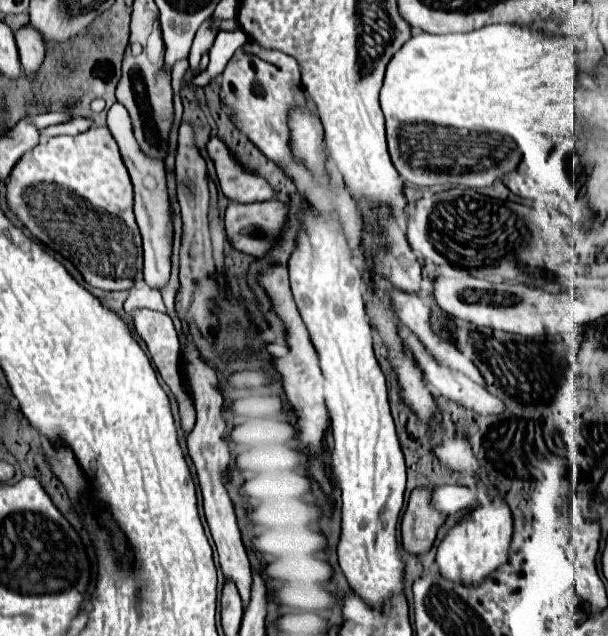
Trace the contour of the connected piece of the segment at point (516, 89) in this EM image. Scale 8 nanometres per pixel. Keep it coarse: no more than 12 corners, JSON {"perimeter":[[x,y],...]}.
{"perimeter":[[418,31],[379,102],[412,185],[574,135],[574,39]]}

